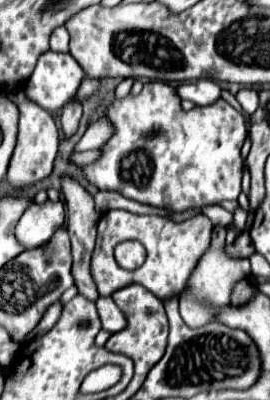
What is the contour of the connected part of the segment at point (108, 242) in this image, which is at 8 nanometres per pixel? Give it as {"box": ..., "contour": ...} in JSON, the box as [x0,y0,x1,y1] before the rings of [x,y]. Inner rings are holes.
{"box":[92,210,214,302],"contour":[[[126,210],[104,212],[98,222],[98,238],[96,238],[96,248],[92,254],[92,278],[96,282],[98,292],[114,294],[116,290],[124,286],[140,284],[152,294],[162,294],[164,302],[168,298],[180,296],[188,286],[192,270],[196,268],[196,262],[210,248],[212,230],[214,230],[214,224],[200,214],[184,222],[174,222],[160,216],[136,216]],[[124,240],[138,240],[146,248],[146,262],[132,272],[120,268],[114,260],[114,246]]]}

